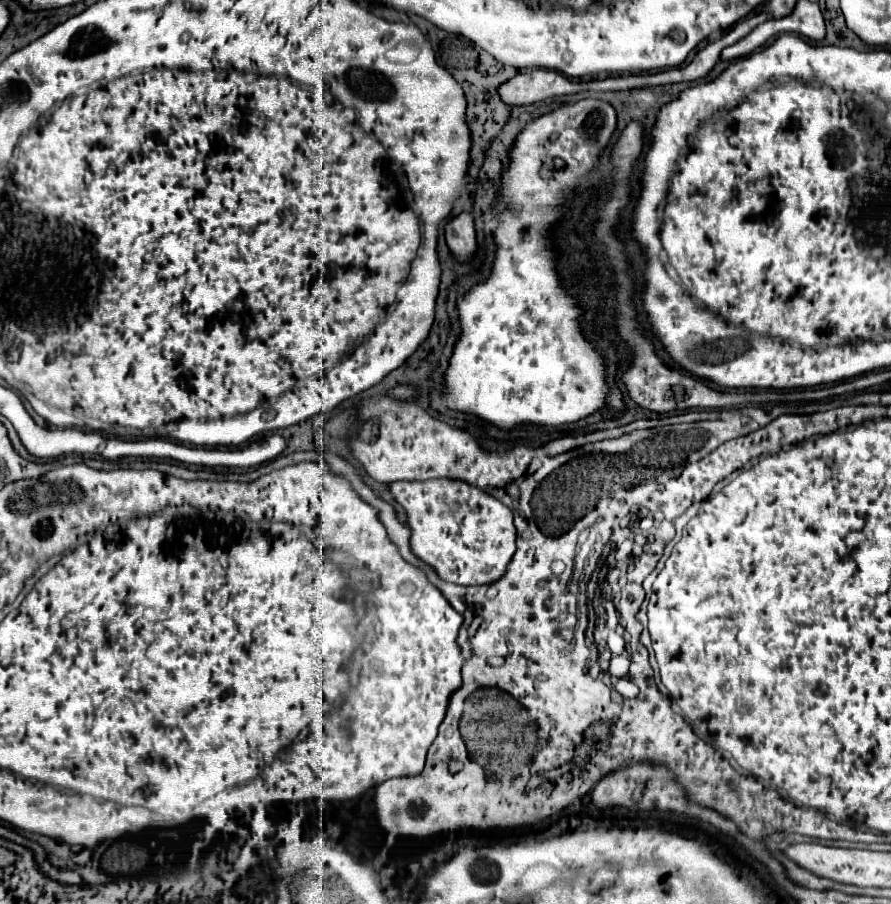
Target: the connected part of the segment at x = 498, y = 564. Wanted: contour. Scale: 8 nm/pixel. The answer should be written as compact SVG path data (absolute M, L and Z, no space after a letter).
M448 477L428 481L394 481L388 483L388 489L394 501L406 511L412 553L424 563L428 563L442 581L456 585L486 585L502 577L516 549L516 529L512 523L512 511L502 501L470 483Z

